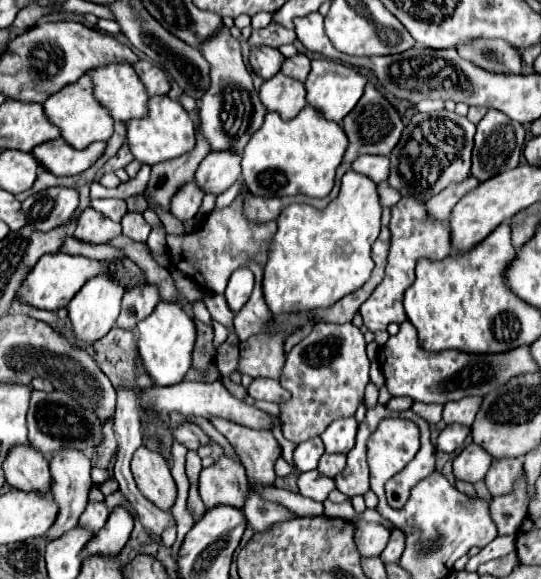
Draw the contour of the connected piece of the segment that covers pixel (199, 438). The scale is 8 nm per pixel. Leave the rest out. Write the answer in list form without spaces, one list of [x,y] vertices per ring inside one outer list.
[[[193,422],[179,424],[175,428],[175,432],[173,432],[173,440],[183,444],[187,450],[197,450],[199,446],[207,446],[209,444],[209,436]]]

